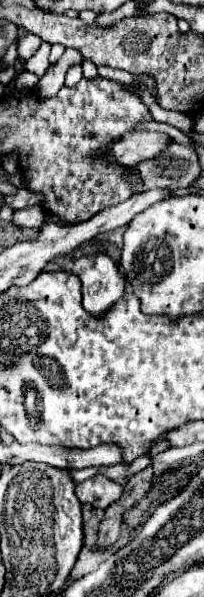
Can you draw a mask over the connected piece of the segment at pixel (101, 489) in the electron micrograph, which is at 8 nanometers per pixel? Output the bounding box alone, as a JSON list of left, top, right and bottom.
[75,473,123,509]

